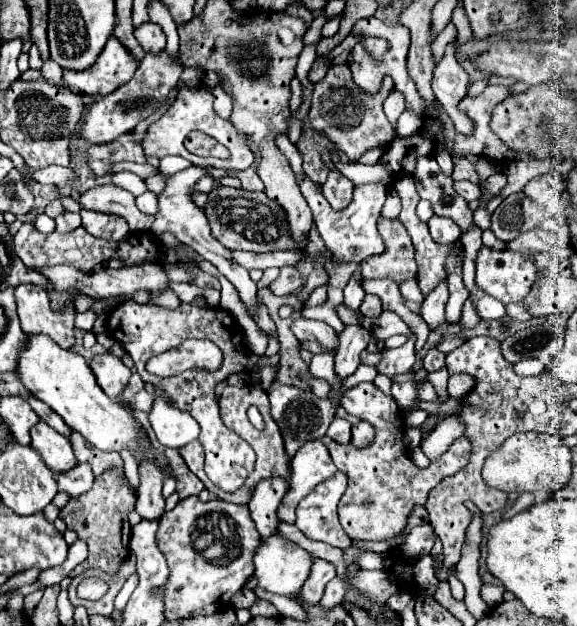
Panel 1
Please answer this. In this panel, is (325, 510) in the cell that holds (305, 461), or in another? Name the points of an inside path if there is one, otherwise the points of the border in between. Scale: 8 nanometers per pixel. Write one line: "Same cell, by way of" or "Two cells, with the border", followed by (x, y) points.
Two cells, with the border (294, 524), (296, 520), (296, 507), (300, 503), (301, 498), (305, 497), (305, 494), (308, 494), (316, 485), (329, 479), (339, 470)

